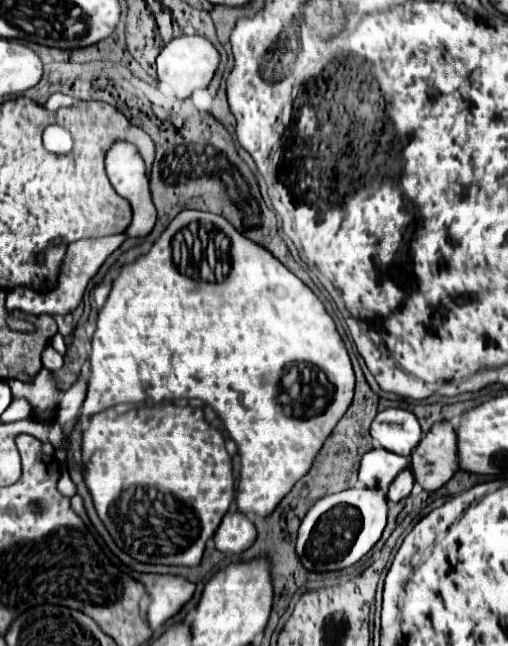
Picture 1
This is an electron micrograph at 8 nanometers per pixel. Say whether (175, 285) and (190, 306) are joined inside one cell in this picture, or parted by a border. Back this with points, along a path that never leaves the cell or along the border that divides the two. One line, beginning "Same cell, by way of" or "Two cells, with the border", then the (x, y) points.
Same cell, by way of (182, 296)

